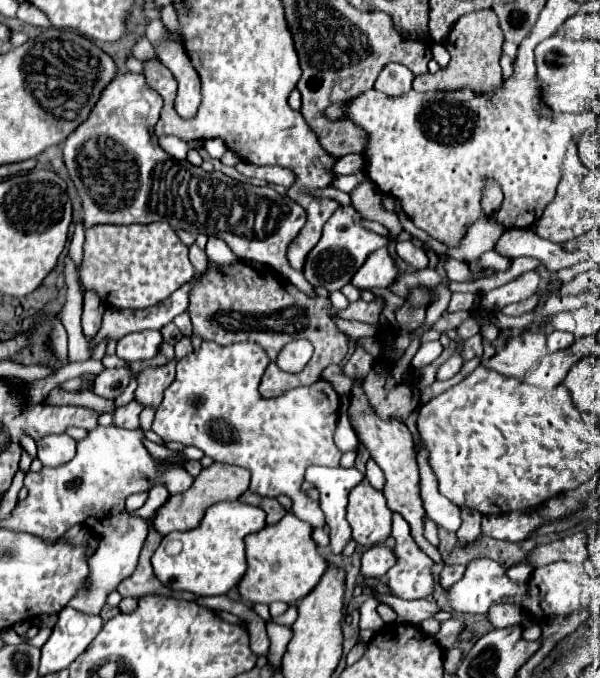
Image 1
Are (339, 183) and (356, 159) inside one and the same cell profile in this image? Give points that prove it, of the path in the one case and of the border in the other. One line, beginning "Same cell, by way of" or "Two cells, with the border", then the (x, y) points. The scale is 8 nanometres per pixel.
Two cells, with the border (335, 177), (353, 175), (362, 171)

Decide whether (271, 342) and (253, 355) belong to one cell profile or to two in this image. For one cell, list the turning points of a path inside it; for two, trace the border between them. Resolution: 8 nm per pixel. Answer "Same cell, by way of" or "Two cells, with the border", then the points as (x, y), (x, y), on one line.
Two cells, with the border (228, 345), (256, 342), (256, 344), (264, 348), (268, 353), (269, 359), (266, 362), (265, 374), (260, 382)

